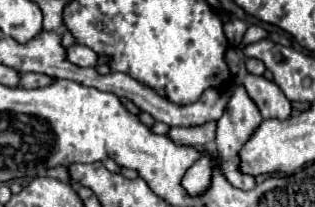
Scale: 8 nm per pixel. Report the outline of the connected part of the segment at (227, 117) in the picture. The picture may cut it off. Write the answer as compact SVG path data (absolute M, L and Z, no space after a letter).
M235 85L233 93L229 95L227 107L221 115L221 119L217 121L217 153L219 157L227 157L227 165L223 165L223 175L234 187L249 191L256 186L256 179L253 176L245 175L239 172L239 156L238 152L243 146L243 141L247 141L247 137L251 137L251 133L261 125L263 117L257 109L257 105L253 103L253 99L247 95L243 85Z

